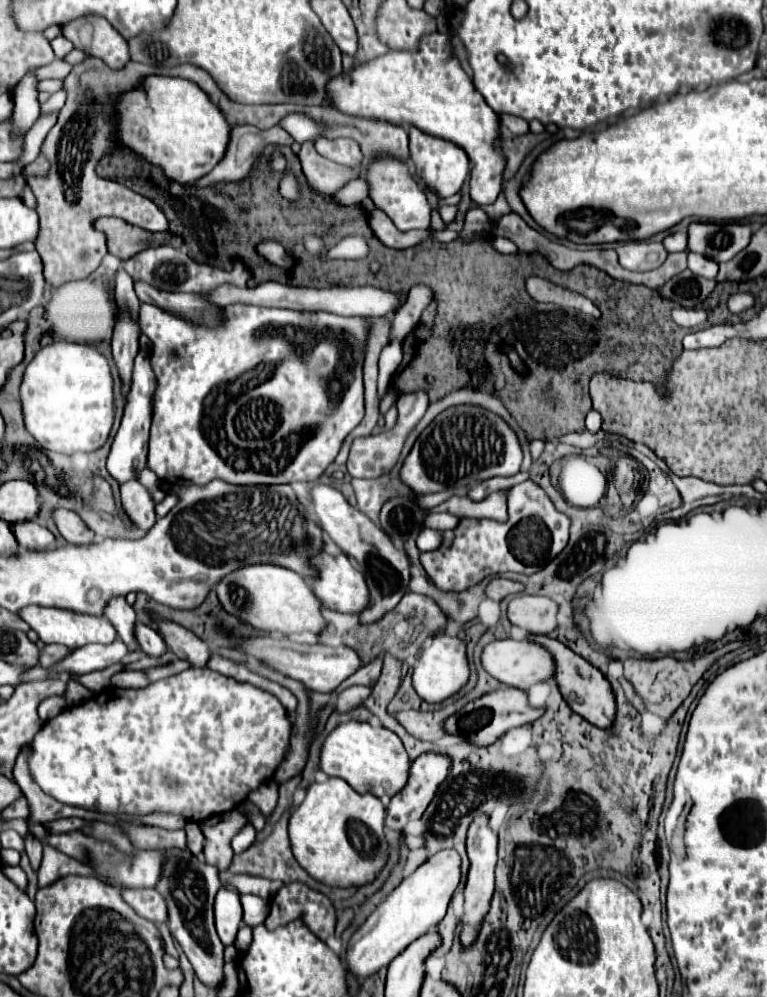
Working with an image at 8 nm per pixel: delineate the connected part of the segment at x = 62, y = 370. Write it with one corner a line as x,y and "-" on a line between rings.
69,341
39,349
23,375
23,417
43,449
71,455
103,447
113,427
113,377
107,359
91,345

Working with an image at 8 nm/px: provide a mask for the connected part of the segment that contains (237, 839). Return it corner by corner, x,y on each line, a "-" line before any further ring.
247,823
247,825
233,837
231,847
233,847
235,853
243,853
245,849
249,849
249,847
253,845
253,841
255,841
255,829
253,829
251,823

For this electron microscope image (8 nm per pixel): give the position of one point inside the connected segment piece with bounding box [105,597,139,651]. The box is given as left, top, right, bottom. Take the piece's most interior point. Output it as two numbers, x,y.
122,616

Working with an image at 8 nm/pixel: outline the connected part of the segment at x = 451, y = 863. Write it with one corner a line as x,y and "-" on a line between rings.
443,849
429,857
423,865
419,865
411,875
407,875
401,885
369,915
369,919
359,927
359,931
351,937
347,947
347,963
349,969
357,977
369,977
377,973
381,967
387,967
393,957
397,957
409,943
429,933
433,925
437,925
461,881
461,857
455,849

